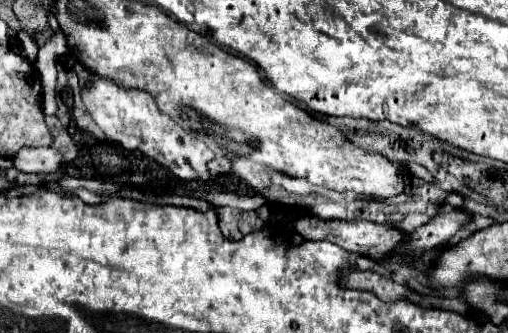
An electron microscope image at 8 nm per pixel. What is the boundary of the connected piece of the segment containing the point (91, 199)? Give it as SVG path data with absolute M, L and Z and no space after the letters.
M77 189L77 191L75 191L75 195L77 195L83 203L87 203L87 205L101 205L101 203L105 203L105 201L107 201L105 197L95 195L95 193L89 193L89 191L85 191L85 189Z

